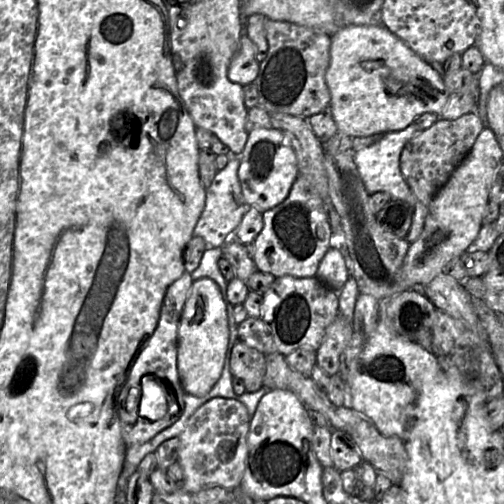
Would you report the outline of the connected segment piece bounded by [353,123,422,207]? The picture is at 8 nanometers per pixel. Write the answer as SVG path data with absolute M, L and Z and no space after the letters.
M412 123L403 130L385 133L378 142L354 151L354 161L361 175L364 186L370 194L384 191L390 195L390 199L403 200L415 207L415 195L401 174L399 160L406 143L420 131L422 130L420 130L415 123Z

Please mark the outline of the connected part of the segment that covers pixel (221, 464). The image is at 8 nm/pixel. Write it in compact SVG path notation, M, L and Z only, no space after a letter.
M216 397L200 406L179 435L177 461L182 467L183 478L177 483L181 483L181 488L191 494L212 486L239 490L247 464L249 424L247 407L236 399Z

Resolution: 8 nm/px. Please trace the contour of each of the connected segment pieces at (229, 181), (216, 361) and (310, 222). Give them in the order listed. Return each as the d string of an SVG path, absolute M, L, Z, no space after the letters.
M232 156L227 165L216 172L211 184L206 188L204 208L196 222L193 235L203 238L207 246L221 247L233 236L242 217L250 208L242 195L238 178L239 165L239 156Z
M206 277L194 280L177 334L177 369L185 393L202 397L212 389L222 373L228 341L227 311L218 285Z
M297 176L286 199L262 213L263 228L253 241L256 268L275 277L316 276L319 263L330 248L332 230L325 203L307 180Z

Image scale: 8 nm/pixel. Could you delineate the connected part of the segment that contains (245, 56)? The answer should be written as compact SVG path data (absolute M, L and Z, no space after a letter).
M243 32L236 54L231 60L228 77L230 81L245 86L255 82L259 69L260 62L256 58L256 47L248 35Z

